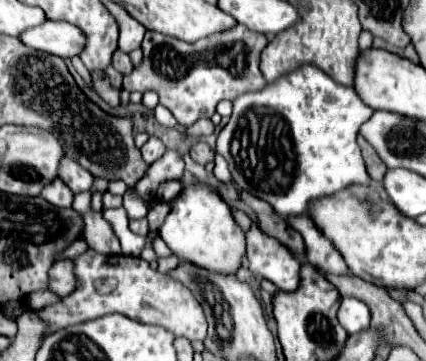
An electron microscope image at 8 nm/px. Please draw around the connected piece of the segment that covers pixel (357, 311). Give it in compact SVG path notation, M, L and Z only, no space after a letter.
M343 297L337 319L349 335L361 333L361 329L369 329L369 307L353 297Z

